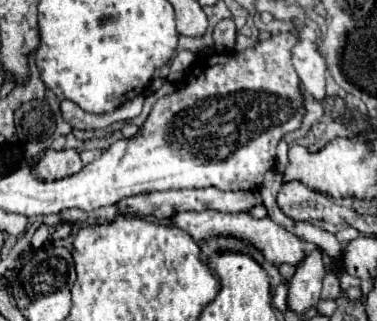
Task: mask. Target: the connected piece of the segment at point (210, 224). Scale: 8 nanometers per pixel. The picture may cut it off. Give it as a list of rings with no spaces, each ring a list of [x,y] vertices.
[[[204,210],[204,212],[178,212],[174,214],[172,218],[174,226],[190,232],[190,236],[198,242],[202,238],[210,238],[210,236],[226,236],[226,234],[232,234],[232,236],[238,236],[242,240],[248,240],[252,242],[258,250],[262,250],[262,254],[274,262],[276,266],[282,264],[282,262],[288,262],[288,264],[300,264],[302,258],[318,248],[314,244],[308,244],[304,242],[302,238],[290,234],[288,230],[284,230],[282,226],[278,226],[276,222],[272,222],[270,218],[262,218],[262,220],[254,220],[248,212],[236,212],[236,214],[222,214],[222,212],[214,212],[214,210]]]

